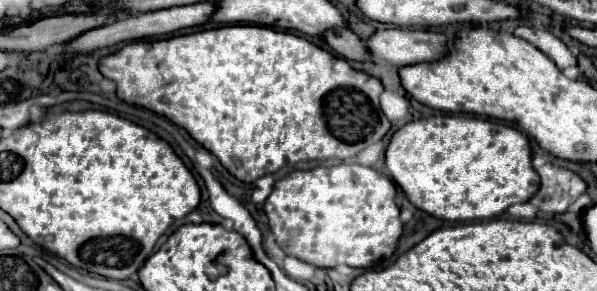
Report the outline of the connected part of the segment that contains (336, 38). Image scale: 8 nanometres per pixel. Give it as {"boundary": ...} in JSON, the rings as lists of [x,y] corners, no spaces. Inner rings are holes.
{"boundary":[[[339,28],[337,32],[329,32],[327,44],[347,60],[371,62],[371,54],[369,54],[365,42],[357,34],[353,34],[351,30]]]}

